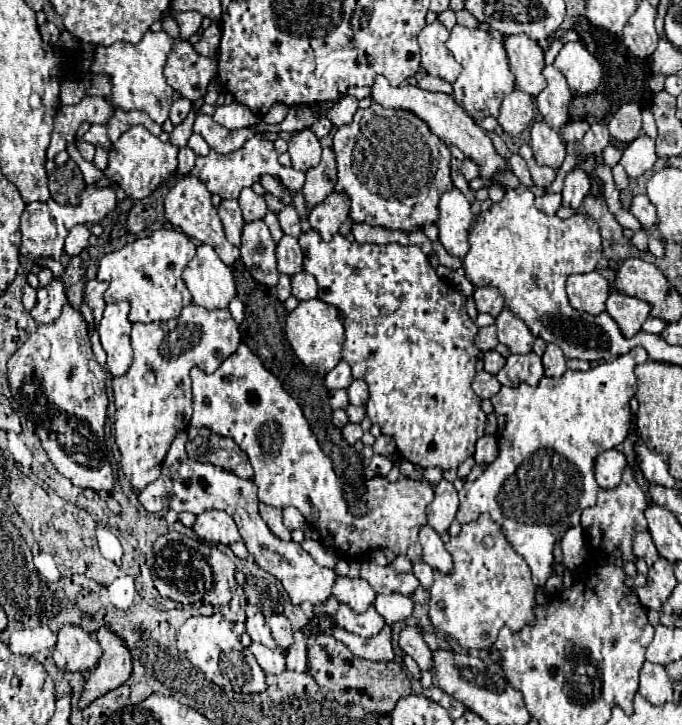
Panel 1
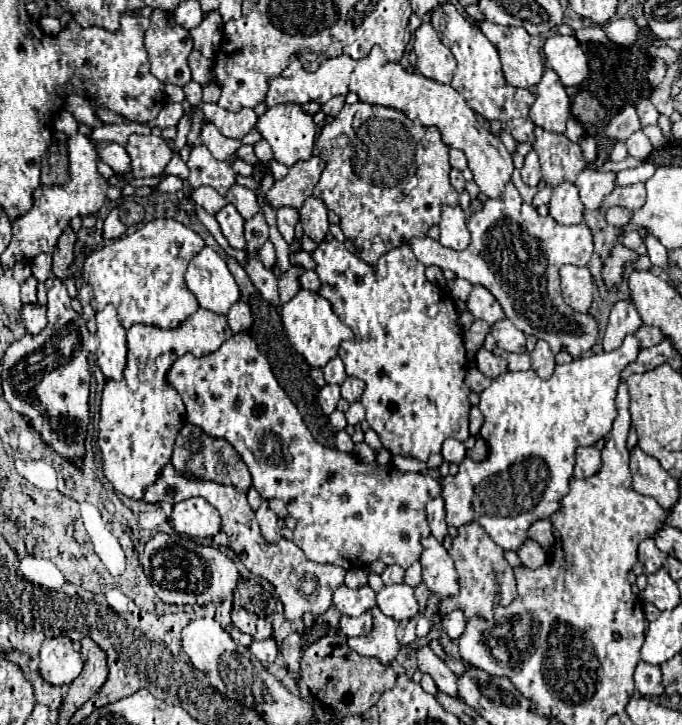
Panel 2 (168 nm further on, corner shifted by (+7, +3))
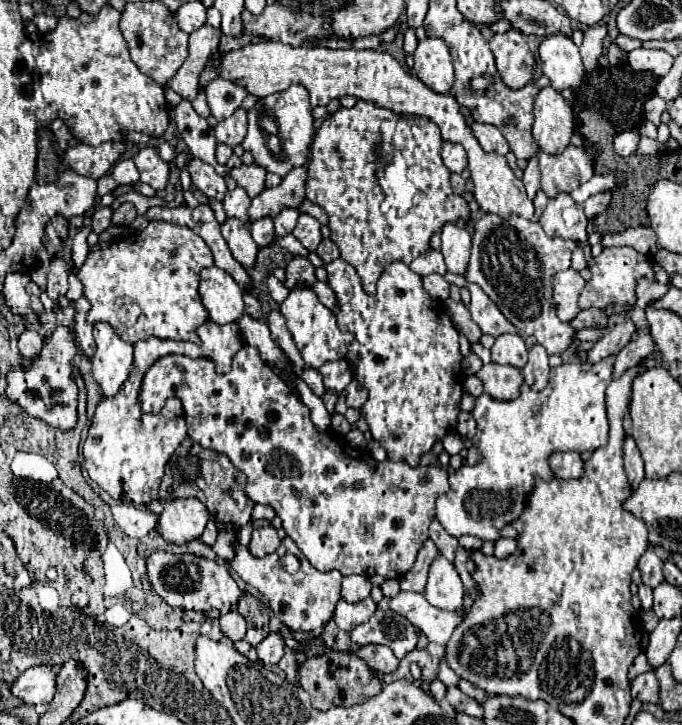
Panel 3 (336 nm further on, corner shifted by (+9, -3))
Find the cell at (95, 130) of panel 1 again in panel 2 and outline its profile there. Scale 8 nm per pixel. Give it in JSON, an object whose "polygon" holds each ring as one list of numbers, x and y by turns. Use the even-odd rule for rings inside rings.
{"polygon":[[97,144,95,146,97,152,99,152,99,158,109,164,115,174,127,174,131,172,131,158,127,156,127,150,119,144]]}

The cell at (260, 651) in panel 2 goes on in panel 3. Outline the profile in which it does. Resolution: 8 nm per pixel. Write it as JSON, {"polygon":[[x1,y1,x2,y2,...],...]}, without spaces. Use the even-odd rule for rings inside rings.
{"polygon":[[271,632,259,646,257,646,257,654,259,654,259,660,267,666,271,664,277,664,281,658,283,658,283,640,277,632]]}

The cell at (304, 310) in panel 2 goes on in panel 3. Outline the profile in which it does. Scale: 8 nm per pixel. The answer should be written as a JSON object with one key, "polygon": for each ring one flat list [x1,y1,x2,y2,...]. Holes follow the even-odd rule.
{"polygon":[[297,288,291,290,289,296,283,300,281,304,281,314,287,320,287,330,293,336,295,346,299,348,303,360,307,366,311,368,321,368,325,362,329,360,339,360,347,354,347,346,353,340,353,334,349,332,341,332,337,328,337,322,333,318,333,312,329,308,325,308,317,296,313,294,311,288]]}

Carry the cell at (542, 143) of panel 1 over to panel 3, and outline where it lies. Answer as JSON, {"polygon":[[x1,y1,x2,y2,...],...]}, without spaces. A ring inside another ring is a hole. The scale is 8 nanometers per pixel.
{"polygon":[[567,146,559,154,539,152,541,190,555,198,561,192,571,192,593,176,593,160,587,158,583,148]]}

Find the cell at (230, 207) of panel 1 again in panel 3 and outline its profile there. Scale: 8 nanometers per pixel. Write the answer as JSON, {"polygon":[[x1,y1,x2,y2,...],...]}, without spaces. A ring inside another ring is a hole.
{"polygon":[[227,218,223,224,221,224,221,234,225,238,225,242,229,244,229,250,233,254,233,258,249,268,255,264,255,256,257,256,257,244,253,242,249,230,247,230,247,224,243,222,237,222,237,218]]}

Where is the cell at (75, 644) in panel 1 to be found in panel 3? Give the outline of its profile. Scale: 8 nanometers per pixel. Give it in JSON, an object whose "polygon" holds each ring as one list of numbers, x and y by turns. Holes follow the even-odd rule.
{"polygon":[[39,664,25,670,13,684,11,692,21,698,25,704,43,704,51,702,57,692,57,666]]}

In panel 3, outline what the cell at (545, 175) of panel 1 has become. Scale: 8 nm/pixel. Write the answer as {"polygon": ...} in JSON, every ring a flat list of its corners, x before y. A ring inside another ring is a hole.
{"polygon":[[537,156,529,158,527,162,527,168,525,168,525,174,523,174,523,184,525,184,525,190,527,190,527,196,533,200,535,198,535,192,539,190,539,164,537,164]]}

